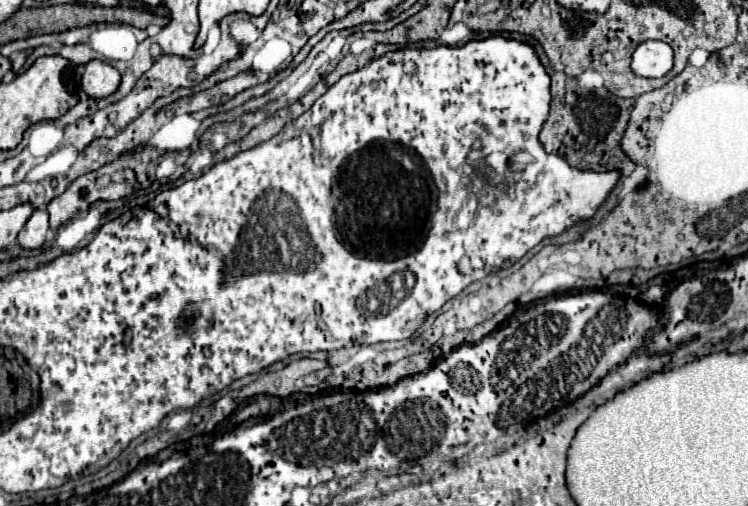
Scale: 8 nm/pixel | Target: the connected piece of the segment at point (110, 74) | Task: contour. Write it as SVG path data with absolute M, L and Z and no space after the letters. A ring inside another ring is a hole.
M90 60L86 64L86 70L82 74L82 90L92 98L104 98L110 96L120 84L120 72L102 62L102 60Z

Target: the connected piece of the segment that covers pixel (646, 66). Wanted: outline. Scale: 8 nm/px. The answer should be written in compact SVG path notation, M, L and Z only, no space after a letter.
M644 40L636 46L630 68L642 78L662 78L672 68L672 48L660 40Z

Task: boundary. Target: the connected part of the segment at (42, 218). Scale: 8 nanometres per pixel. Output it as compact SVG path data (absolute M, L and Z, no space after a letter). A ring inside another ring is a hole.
M38 208L26 222L26 226L18 234L18 242L22 248L40 248L44 244L48 232L48 212Z

